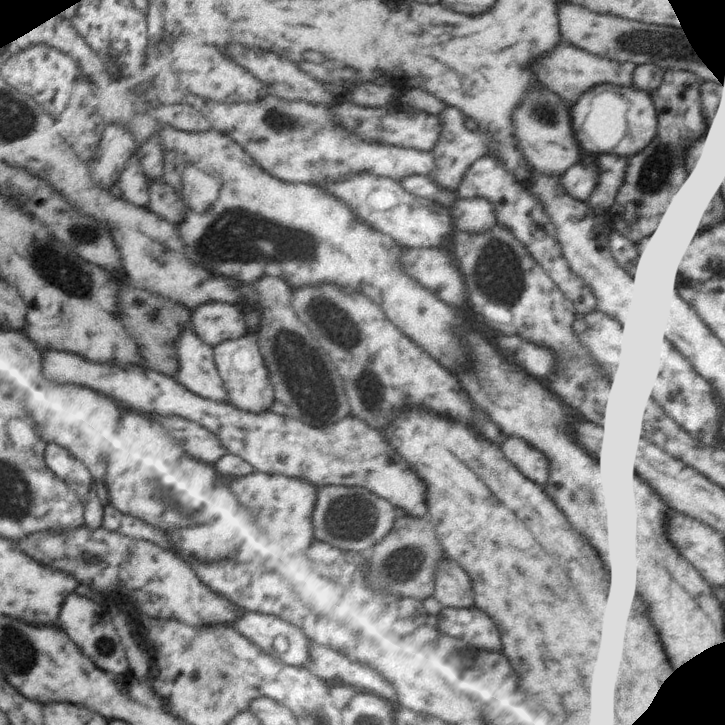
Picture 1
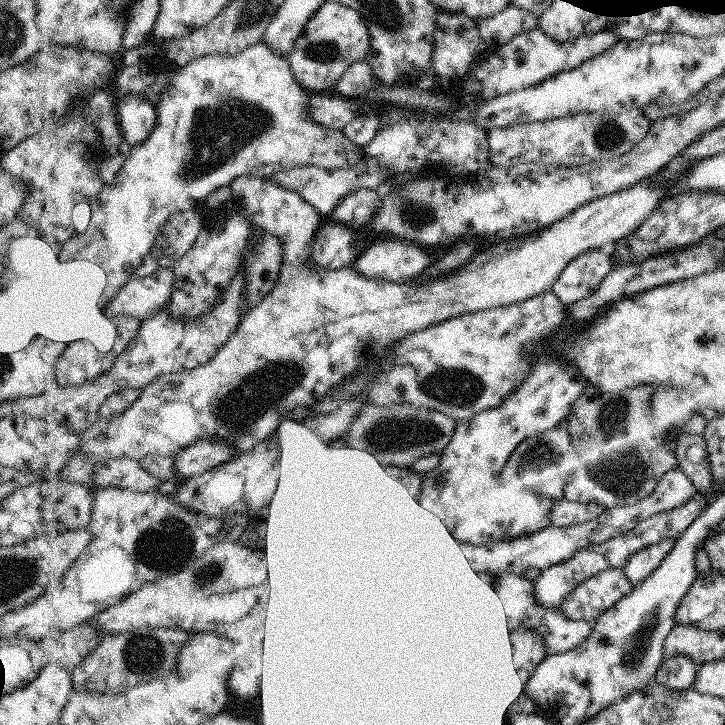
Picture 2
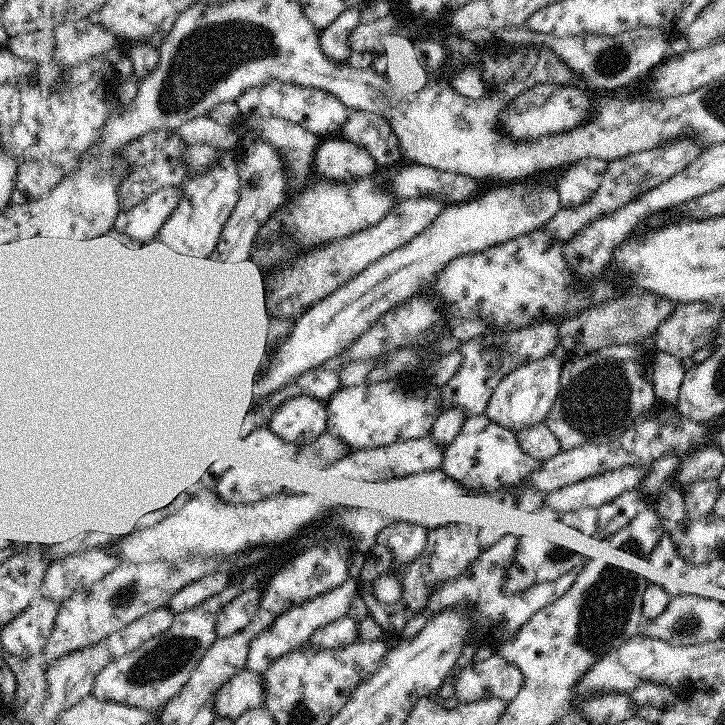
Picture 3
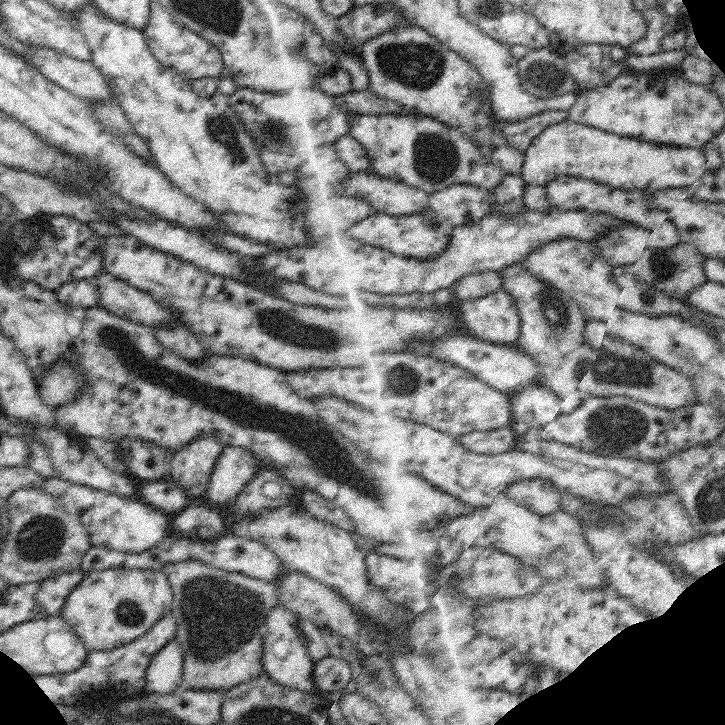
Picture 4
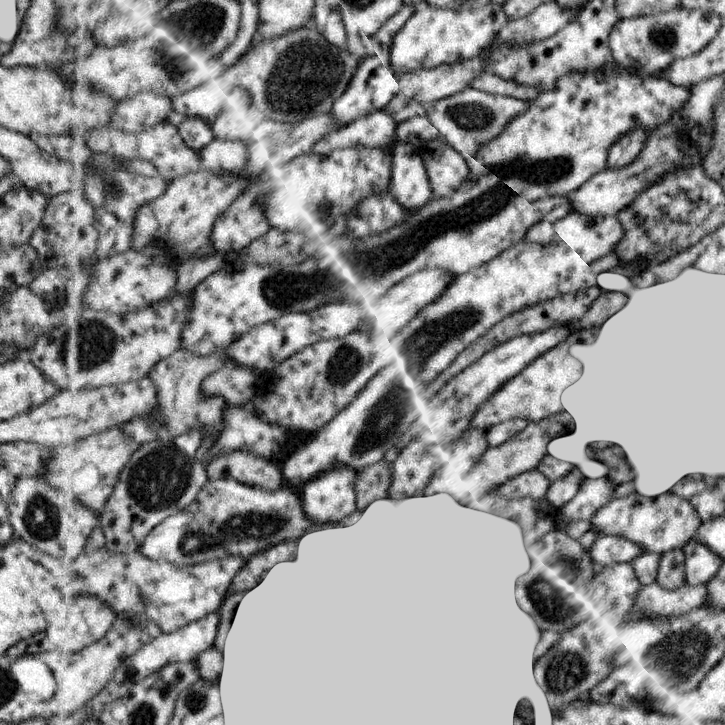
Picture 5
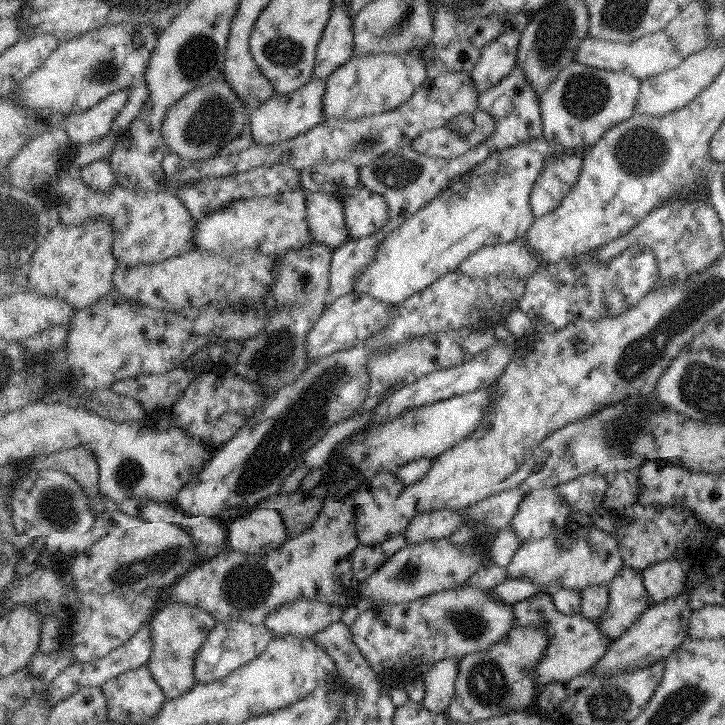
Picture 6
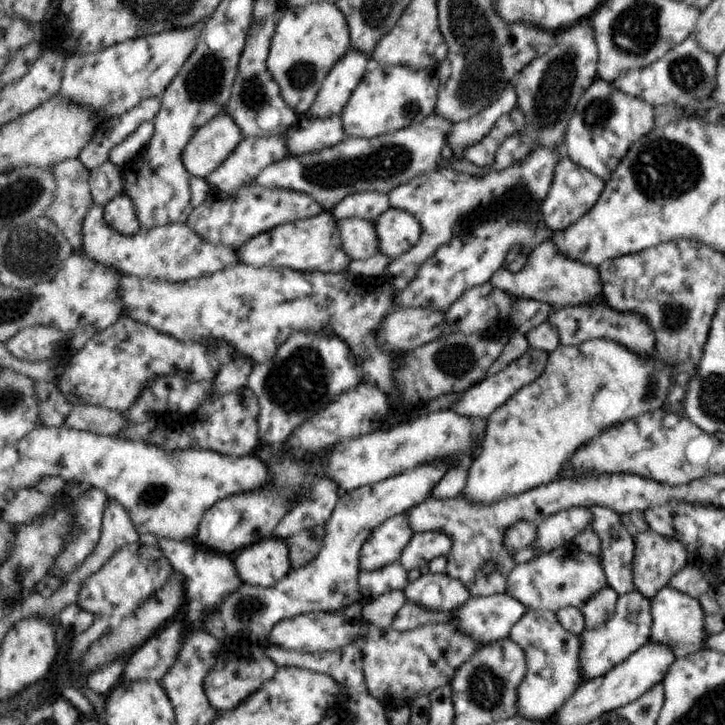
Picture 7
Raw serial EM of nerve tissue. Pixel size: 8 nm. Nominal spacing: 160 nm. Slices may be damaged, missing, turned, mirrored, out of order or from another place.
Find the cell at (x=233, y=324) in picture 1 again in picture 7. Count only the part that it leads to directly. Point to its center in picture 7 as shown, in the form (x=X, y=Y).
(x=267, y=563)

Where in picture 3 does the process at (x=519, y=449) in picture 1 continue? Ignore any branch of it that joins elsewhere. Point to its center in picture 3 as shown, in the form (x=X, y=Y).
(x=581, y=180)

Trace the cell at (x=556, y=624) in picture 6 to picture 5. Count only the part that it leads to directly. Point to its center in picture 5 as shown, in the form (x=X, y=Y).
(x=653, y=602)

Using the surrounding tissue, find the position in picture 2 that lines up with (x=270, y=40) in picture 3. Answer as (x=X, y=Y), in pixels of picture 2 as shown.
(x=272, y=120)

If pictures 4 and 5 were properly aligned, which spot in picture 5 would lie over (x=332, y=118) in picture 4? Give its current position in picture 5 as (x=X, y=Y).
(x=574, y=486)

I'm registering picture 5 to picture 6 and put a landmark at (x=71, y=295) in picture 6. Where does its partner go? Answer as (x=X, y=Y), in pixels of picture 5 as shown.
(x=174, y=268)

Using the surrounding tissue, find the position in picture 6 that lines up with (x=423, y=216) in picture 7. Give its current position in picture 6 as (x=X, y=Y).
(x=407, y=198)

